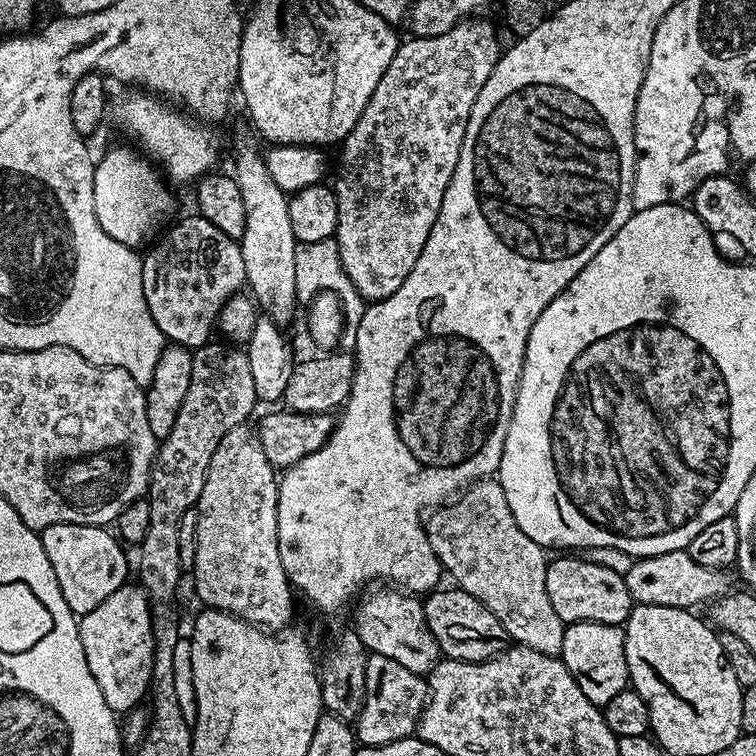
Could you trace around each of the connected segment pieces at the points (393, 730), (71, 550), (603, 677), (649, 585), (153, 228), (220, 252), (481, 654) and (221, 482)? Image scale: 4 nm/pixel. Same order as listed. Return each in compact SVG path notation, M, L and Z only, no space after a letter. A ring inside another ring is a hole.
M371 653L366 662L366 698L354 722L357 741L365 748L377 748L413 735L427 702L428 681L421 673L406 670L406 666L394 662L394 658Z
M55 524L39 533L39 537L46 550L46 558L50 558L54 578L58 578L58 590L62 590L66 606L70 606L73 616L77 618L102 606L102 602L106 602L106 598L110 598L110 594L114 594L114 590L118 590L129 579L125 545L107 527L99 524Z
M578 622L567 625L559 657L563 660L566 670L570 670L574 682L578 682L582 694L586 694L586 698L590 698L592 704L602 706L610 702L610 698L622 694L624 688L629 687L624 629L621 625L602 622Z
M681 550L633 559L630 570L623 578L626 590L630 590L633 605L674 606L692 610L697 607L695 604L707 605L719 600L721 596L728 595L728 575L727 571L719 568L698 566L698 562L690 558L687 550Z
M127 147L112 148L101 160L95 161L92 169L94 214L98 214L98 226L102 226L102 230L106 230L106 234L110 234L110 238L114 238L114 242L122 242L122 246L140 250L151 245L165 231L166 225L173 219L172 211L176 208L176 200L172 197L171 190L173 191L173 189L162 179L157 165L135 147Z
M204 216L178 220L143 253L142 290L165 341L195 350L213 339L212 328L214 332L224 304L245 287L242 250Z
M447 587L427 593L422 600L426 626L430 634L434 634L441 653L449 660L471 664L493 660L510 644L502 622L498 622L498 618L494 618L494 614L490 614L490 610L486 610L486 606L478 602L478 598L466 594L461 588Z
M243 423L234 426L234 430L226 430L225 436L222 437L222 442L218 442L218 450L214 450L214 458L210 458L210 466L206 470L206 482L202 486L202 494L198 498L195 507L197 510L197 554L194 555L194 564L190 571L190 576L196 579L196 596L201 600L201 605L204 608L218 608L221 612L228 612L230 615L246 621L247 624L255 624L256 627L265 630L284 630L291 625L288 623L292 620L294 589L288 582L288 575L282 566L282 558L278 554L278 490L280 489L278 472L266 458L266 454L262 454L257 429L248 427L247 423Z

